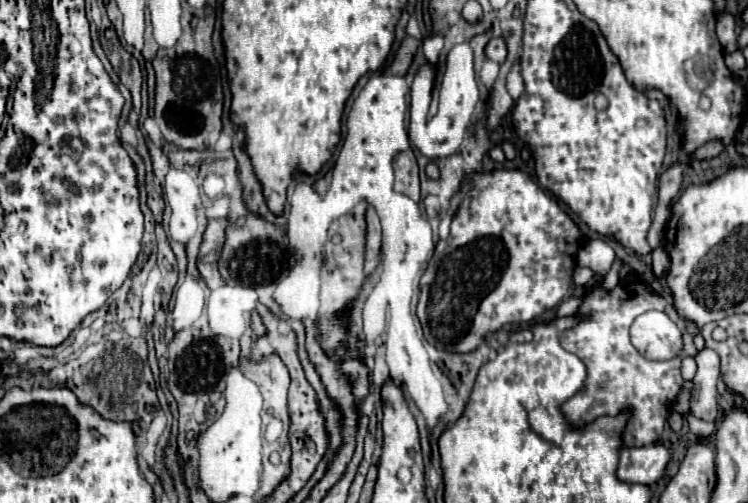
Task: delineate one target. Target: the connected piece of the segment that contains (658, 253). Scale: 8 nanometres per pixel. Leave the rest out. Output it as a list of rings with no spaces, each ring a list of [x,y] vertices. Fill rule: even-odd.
[[[660,247],[660,249],[654,249],[654,275],[656,277],[664,277],[670,269],[670,257],[668,253]]]

